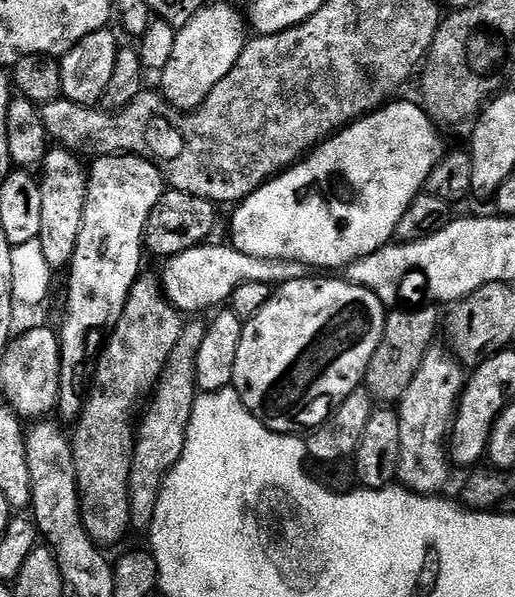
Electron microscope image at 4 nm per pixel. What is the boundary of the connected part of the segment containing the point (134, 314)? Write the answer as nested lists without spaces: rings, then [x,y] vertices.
[[[140,278],[132,286],[128,302],[98,360],[90,397],[85,397],[74,436],[72,432],[72,447],[82,524],[99,546],[118,544],[122,535],[131,531],[130,471],[134,461],[136,413],[144,397],[158,387],[168,354],[172,354],[172,346],[180,339],[183,323],[183,313],[166,300],[159,285]]]

